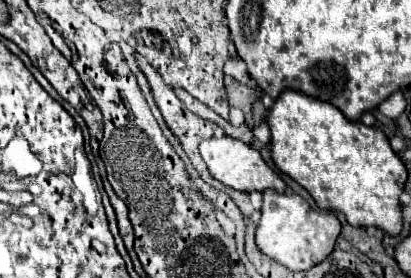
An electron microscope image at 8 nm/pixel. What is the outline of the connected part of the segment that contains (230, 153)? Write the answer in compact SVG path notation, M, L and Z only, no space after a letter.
M230 136L208 138L200 144L200 156L206 162L212 178L216 178L218 182L222 182L230 188L236 188L240 192L252 192L252 190L262 192L266 188L272 188L272 190L282 194L286 190L284 180L262 160L260 152L254 150L252 146L244 144L242 140L236 140L236 138L230 138Z

